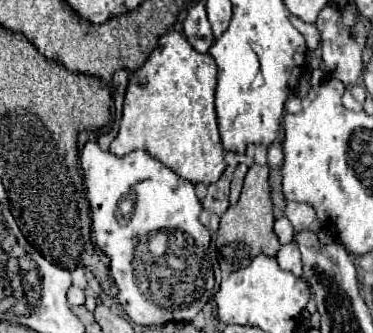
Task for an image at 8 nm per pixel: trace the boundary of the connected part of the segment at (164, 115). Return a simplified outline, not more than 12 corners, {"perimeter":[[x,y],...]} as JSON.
{"perimeter":[[168,31],[110,151],[216,183],[214,59]]}

